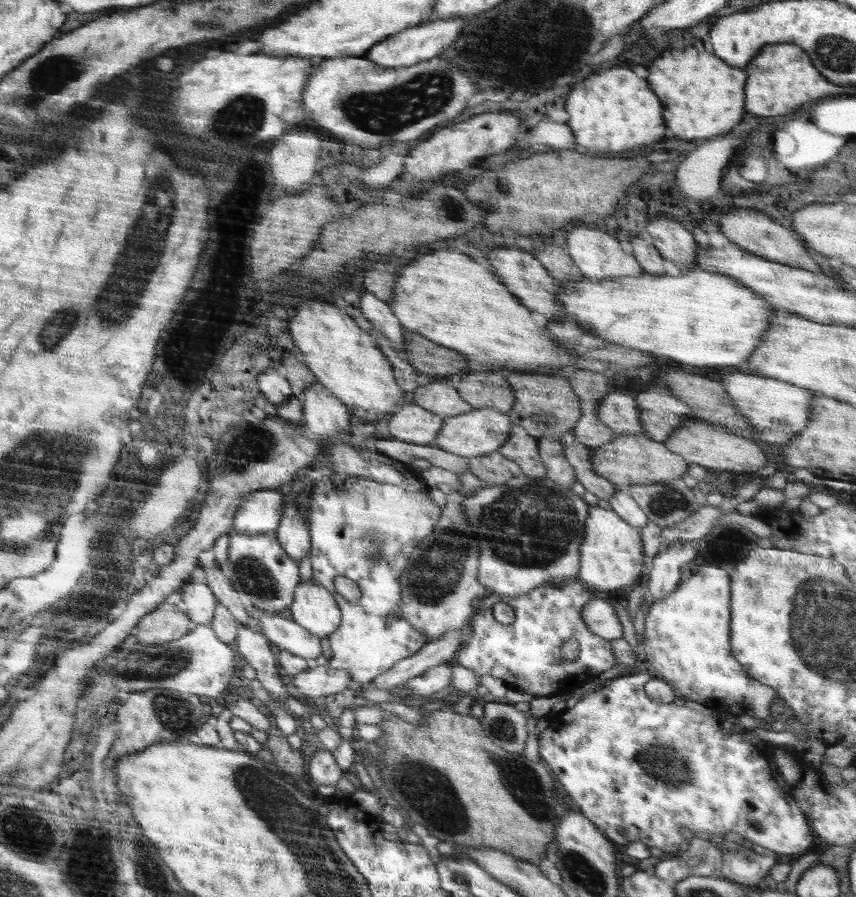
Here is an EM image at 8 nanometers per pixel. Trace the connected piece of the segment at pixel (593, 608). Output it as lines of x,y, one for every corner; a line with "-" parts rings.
595,598
580,612
588,630
608,640
622,637
622,624
609,600

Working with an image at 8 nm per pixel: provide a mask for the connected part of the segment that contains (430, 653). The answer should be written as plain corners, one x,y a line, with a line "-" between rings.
450,630
442,634
440,638
426,642
426,644
416,653
410,655
383,674
376,676
369,682
372,688
389,689
402,686
404,682
423,676
430,668
448,664
454,661
456,652
462,646
462,634
459,630

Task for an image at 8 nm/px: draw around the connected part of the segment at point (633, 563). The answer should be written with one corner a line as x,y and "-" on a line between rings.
592,505
588,509
588,517
585,521
585,536
579,549
578,576
591,590
620,590
633,586
645,572
643,569
643,549
640,528
629,526
612,509
605,509
599,505

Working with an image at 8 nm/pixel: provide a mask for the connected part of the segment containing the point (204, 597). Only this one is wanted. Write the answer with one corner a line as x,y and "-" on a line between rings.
188,580
181,587
183,609
187,618
195,624
210,625
219,603
210,587
204,582

